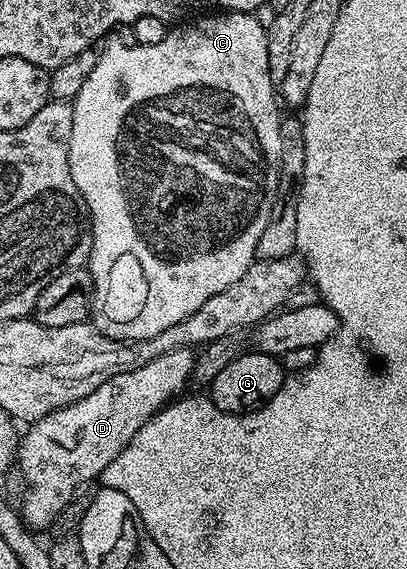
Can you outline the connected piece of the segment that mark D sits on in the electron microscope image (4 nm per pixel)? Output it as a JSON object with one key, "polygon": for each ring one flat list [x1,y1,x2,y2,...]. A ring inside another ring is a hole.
{"polygon":[[184,348,165,352,165,356,157,356,157,360,149,360,149,364,141,364,141,368,133,368,133,372,121,372,105,384,101,384,92,394,69,404,60,410,49,412,41,420,30,423,22,431,19,440,19,453,17,455,17,470,23,473,27,481,27,491,23,494,23,508,21,517,32,531,40,532,52,525,55,517,69,505,76,501,79,494,91,481,98,479,117,460,117,456,141,432,143,425,155,417,176,396,182,395,187,381,192,381,195,373,196,355,190,349]]}

